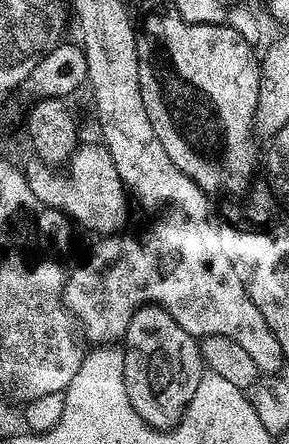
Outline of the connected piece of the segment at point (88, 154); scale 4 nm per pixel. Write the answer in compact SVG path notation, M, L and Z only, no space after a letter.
M95 144L79 145L74 152L69 155L66 168L68 174L56 171L51 165L25 167L27 178L27 191L33 195L41 207L54 208L63 212L69 219L77 220L82 224L88 224L95 218L97 212L101 211L102 186L104 184L104 174L109 167L110 161L108 152L104 145Z

